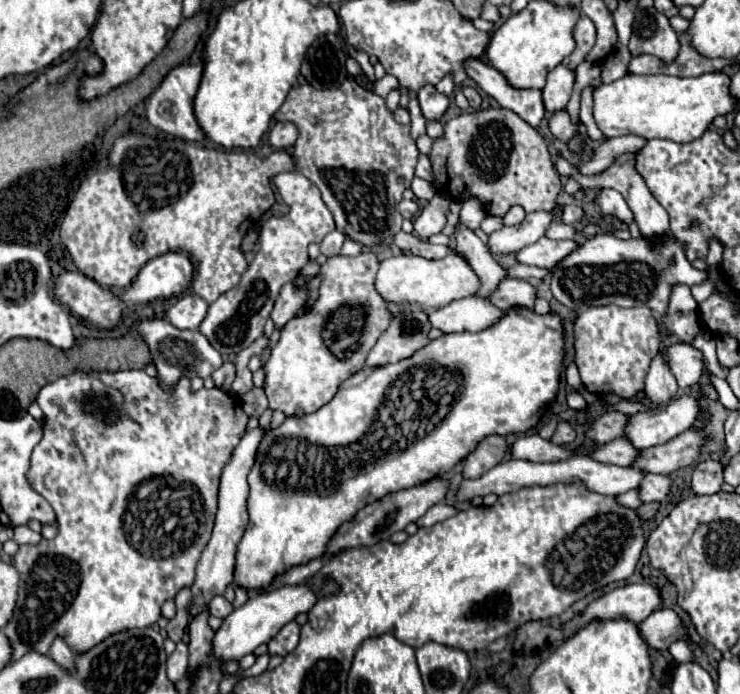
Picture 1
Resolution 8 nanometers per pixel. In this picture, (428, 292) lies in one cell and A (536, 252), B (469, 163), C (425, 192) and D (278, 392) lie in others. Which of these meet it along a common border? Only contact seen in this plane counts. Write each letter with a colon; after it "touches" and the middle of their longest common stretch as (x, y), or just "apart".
A: apart
B: apart
C: apart
D: touches (374, 283)

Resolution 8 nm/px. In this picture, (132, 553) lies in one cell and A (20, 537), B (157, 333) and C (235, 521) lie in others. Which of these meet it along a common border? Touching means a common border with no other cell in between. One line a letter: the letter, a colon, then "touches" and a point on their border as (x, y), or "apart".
A: touches (31, 544)
B: touches (174, 384)
C: touches (217, 508)

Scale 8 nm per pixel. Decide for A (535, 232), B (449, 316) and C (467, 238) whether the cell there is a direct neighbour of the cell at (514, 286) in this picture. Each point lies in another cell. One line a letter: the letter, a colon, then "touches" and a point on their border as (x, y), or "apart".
A: apart
B: touches (496, 305)
C: touches (497, 285)

